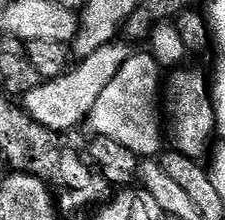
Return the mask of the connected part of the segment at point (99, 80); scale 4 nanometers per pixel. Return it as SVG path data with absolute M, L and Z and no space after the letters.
M115 41L96 49L88 58L81 60L73 69L67 70L59 79L43 81L39 87L32 89L26 95L21 96L20 103L27 115L35 119L42 127L49 131L70 133L73 127L78 127L87 122L90 110L96 105L100 93L111 84L116 73L120 72L124 63L132 54L129 42Z

